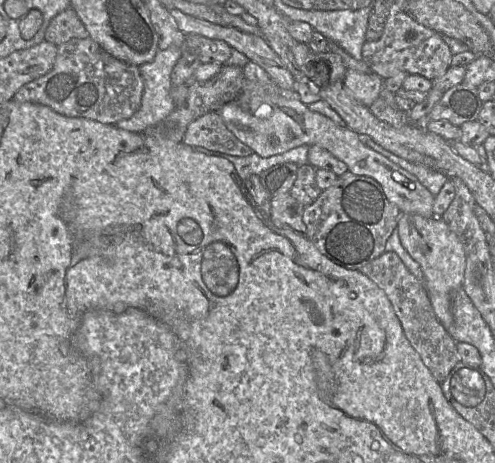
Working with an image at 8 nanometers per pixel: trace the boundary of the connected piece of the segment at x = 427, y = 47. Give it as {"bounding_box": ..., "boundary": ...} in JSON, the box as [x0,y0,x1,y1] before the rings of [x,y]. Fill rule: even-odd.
{"bounding_box":[361,9,453,80],"boundary":[[[396,9],[386,18],[382,36],[376,41],[365,41],[361,54],[370,71],[382,79],[407,72],[433,80],[446,73],[453,56],[440,33],[418,23],[404,10]]]}

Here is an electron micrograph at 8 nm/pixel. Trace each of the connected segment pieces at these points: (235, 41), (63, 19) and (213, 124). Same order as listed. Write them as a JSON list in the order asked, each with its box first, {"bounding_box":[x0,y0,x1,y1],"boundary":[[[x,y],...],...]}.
[{"bounding_box":[169,9,293,91],"boundary":[[[171,9],[169,10],[169,13],[178,30],[183,32],[185,35],[197,34],[209,39],[222,40],[226,42],[231,48],[245,55],[249,61],[258,64],[282,91],[293,91],[293,75],[286,69],[278,55],[271,49],[261,35],[245,33],[230,26],[212,24],[205,20],[197,19],[187,15],[177,9]]]},{"bounding_box":[45,8,89,46],"boundary":[[[68,8],[51,19],[45,32],[45,41],[56,46],[71,39],[88,38],[89,34],[72,8]]]},{"bounding_box":[183,111,253,157],"boundary":[[[218,111],[208,112],[193,121],[185,132],[183,142],[230,156],[244,157],[253,153],[226,127]]]}]

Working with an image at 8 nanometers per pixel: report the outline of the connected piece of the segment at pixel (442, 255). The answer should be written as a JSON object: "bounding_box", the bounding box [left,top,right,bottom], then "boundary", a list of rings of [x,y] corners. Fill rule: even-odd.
{"bounding_box":[397,213,465,330],"boundary":[[[401,213],[397,230],[403,248],[421,267],[423,287],[438,321],[448,330],[453,324],[452,292],[462,287],[464,280],[465,254],[461,242],[443,219],[437,216],[426,218],[418,214]]]}

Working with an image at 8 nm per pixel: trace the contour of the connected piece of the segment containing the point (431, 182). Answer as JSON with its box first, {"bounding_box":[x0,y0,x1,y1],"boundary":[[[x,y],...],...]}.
{"bounding_box":[359,135,449,196],"boundary":[[[359,135],[360,141],[370,149],[380,153],[388,158],[393,163],[399,165],[404,170],[408,171],[421,182],[421,184],[429,190],[433,196],[437,196],[441,188],[449,180],[449,178],[443,173],[433,171],[424,166],[411,163],[390,151],[384,149],[376,142],[374,142],[369,136]]]}

